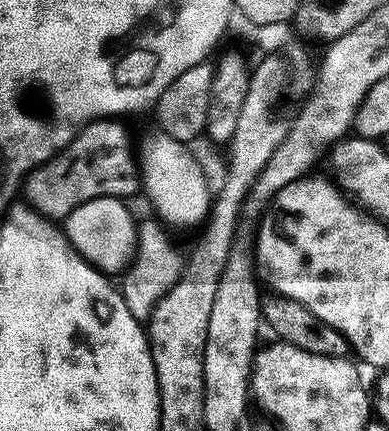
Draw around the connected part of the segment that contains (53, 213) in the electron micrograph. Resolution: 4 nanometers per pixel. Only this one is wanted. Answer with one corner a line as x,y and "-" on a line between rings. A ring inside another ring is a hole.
99,118
89,122
43,166
35,167
24,179
25,201
39,214
51,220
65,220
80,205
98,197
129,200
140,190
140,162
136,157
136,142
130,139
126,126
114,118

